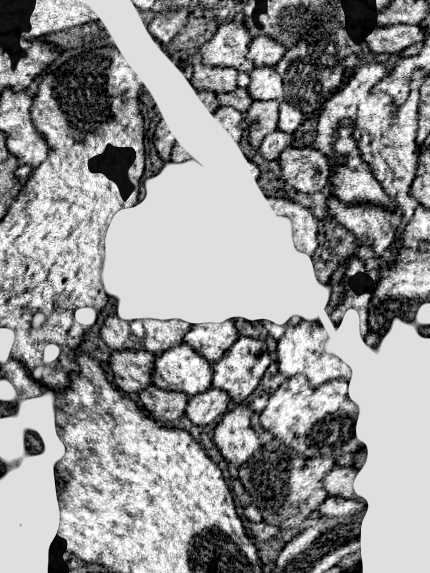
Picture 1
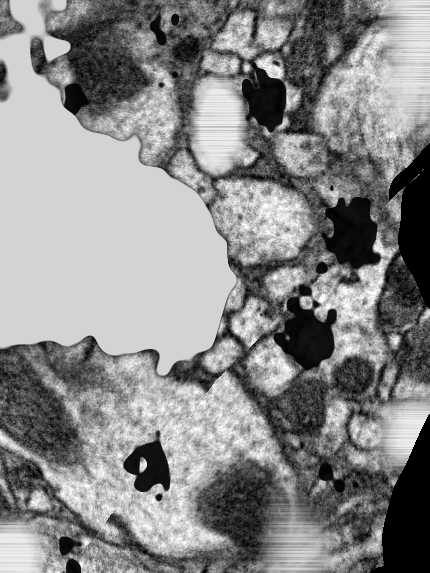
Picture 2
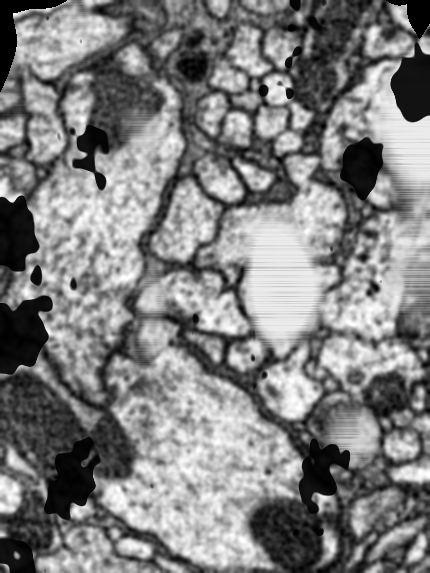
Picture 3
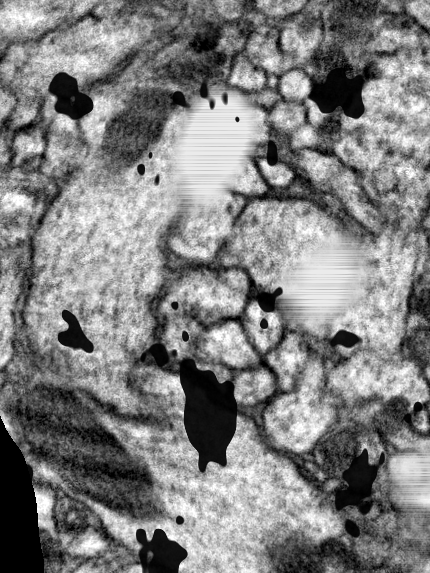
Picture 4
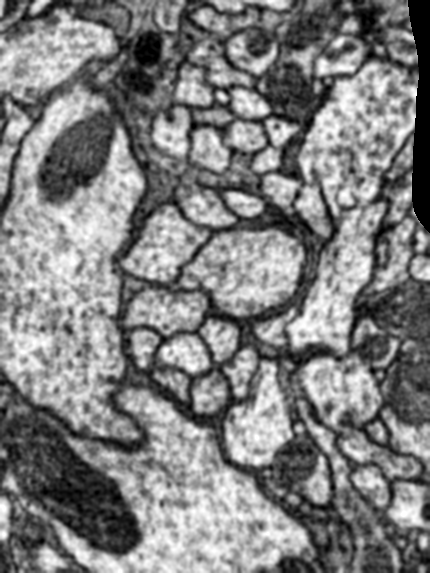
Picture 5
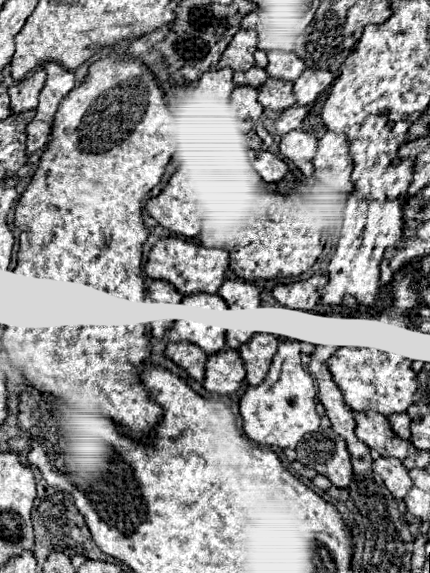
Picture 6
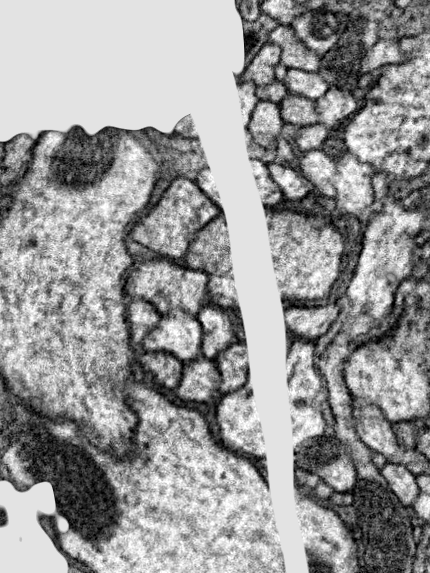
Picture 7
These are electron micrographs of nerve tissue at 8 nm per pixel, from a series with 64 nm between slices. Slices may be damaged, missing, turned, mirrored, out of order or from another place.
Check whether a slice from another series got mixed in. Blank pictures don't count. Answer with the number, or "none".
none

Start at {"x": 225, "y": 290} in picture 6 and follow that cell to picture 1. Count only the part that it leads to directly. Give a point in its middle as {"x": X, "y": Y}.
{"x": 213, "y": 335}

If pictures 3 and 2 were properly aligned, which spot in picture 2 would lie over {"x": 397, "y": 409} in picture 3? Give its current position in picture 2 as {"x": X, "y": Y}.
{"x": 364, "y": 393}

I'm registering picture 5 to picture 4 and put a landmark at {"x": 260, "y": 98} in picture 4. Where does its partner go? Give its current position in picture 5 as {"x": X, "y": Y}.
{"x": 213, "y": 119}

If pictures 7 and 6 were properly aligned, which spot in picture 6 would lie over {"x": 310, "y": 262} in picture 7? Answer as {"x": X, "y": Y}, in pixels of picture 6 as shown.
{"x": 291, "y": 241}

